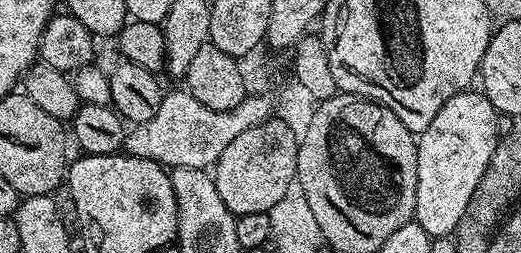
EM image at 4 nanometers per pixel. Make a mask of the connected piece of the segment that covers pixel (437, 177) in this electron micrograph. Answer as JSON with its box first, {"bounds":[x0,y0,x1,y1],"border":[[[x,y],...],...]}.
{"bounds":[415,90,496,237],"border":[[[465,90],[459,92],[426,126],[424,132],[419,133],[416,149],[418,150],[418,190],[416,191],[416,215],[415,223],[426,230],[430,237],[449,236],[456,231],[462,214],[466,212],[466,206],[470,202],[470,194],[478,186],[486,166],[496,149],[496,108],[479,91]]]}

